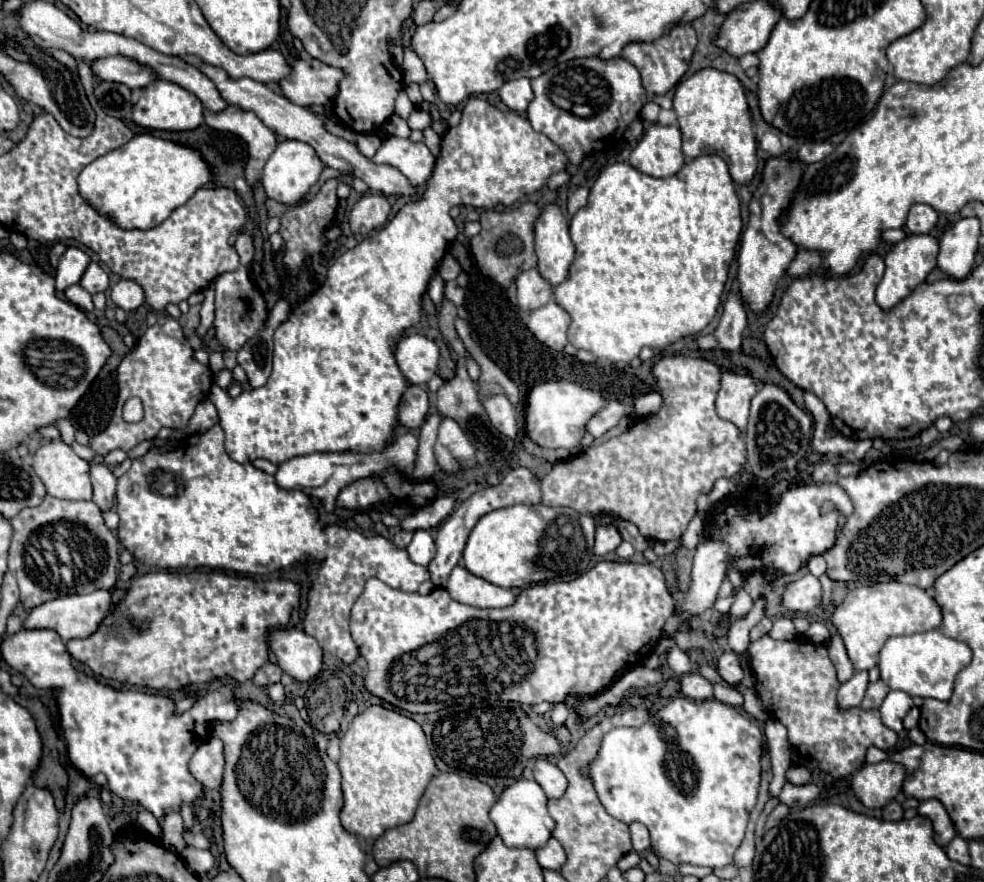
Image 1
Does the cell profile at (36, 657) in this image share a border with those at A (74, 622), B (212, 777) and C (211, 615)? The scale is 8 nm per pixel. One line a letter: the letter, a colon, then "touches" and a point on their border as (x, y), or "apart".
A: touches (47, 628)
B: touches (189, 762)
C: touches (69, 653)

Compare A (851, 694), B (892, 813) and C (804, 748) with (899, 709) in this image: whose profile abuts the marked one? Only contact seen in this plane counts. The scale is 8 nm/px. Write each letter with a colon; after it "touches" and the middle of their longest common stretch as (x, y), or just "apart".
A: apart
B: apart
C: touches (885, 724)

